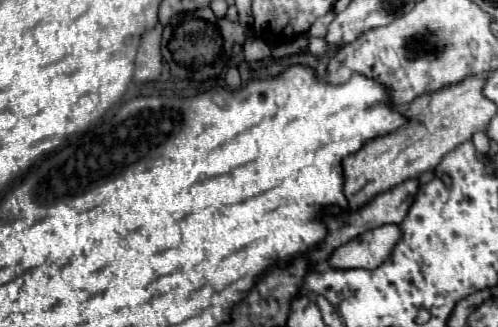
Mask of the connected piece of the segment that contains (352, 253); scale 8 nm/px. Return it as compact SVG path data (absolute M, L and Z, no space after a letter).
M381 225L333 251L329 265L333 269L375 269L391 255L391 249L399 239L401 231L397 225Z

